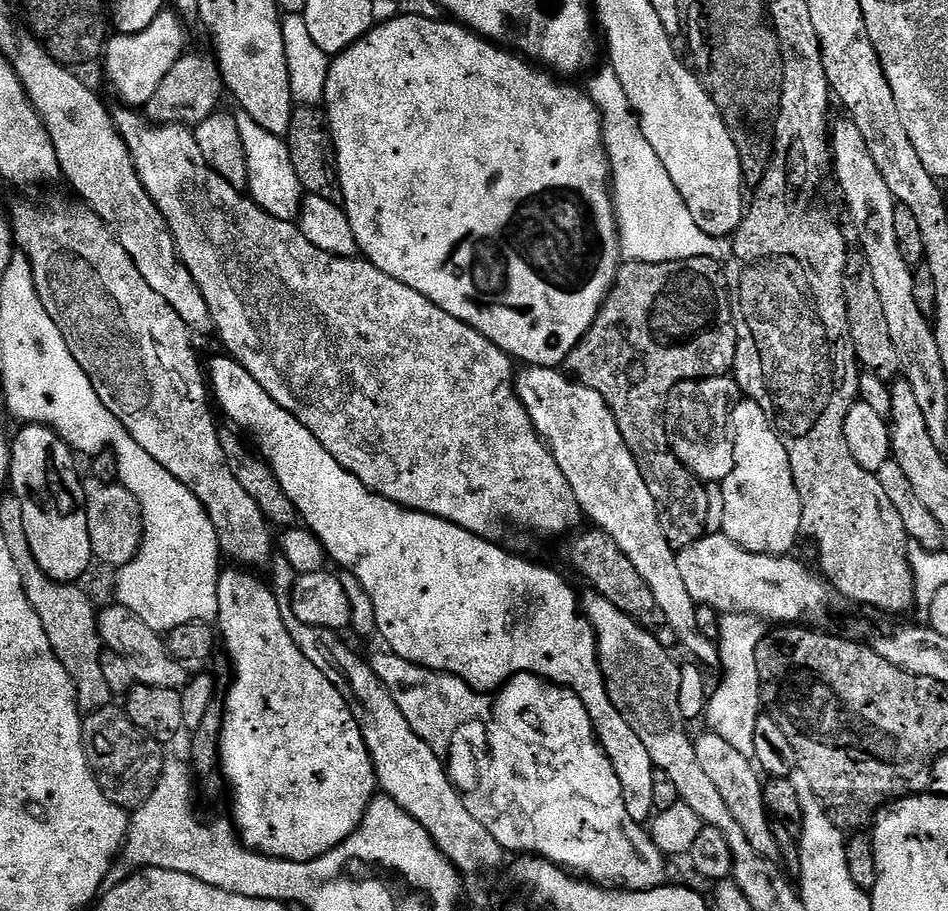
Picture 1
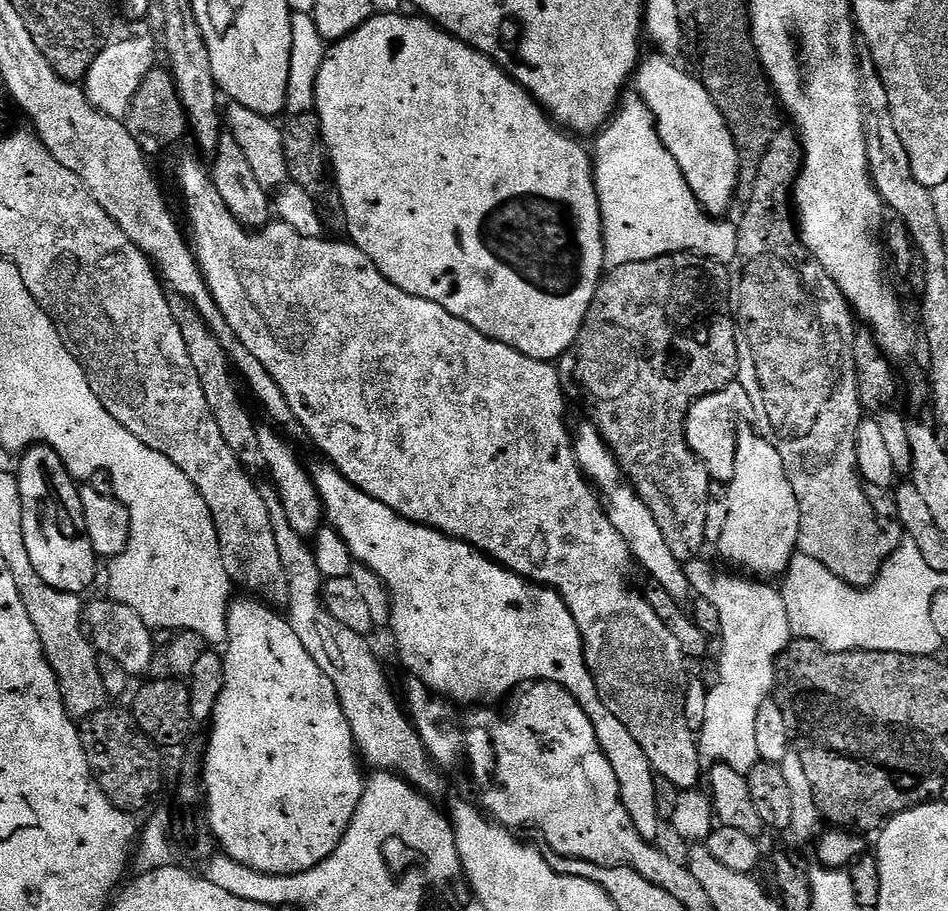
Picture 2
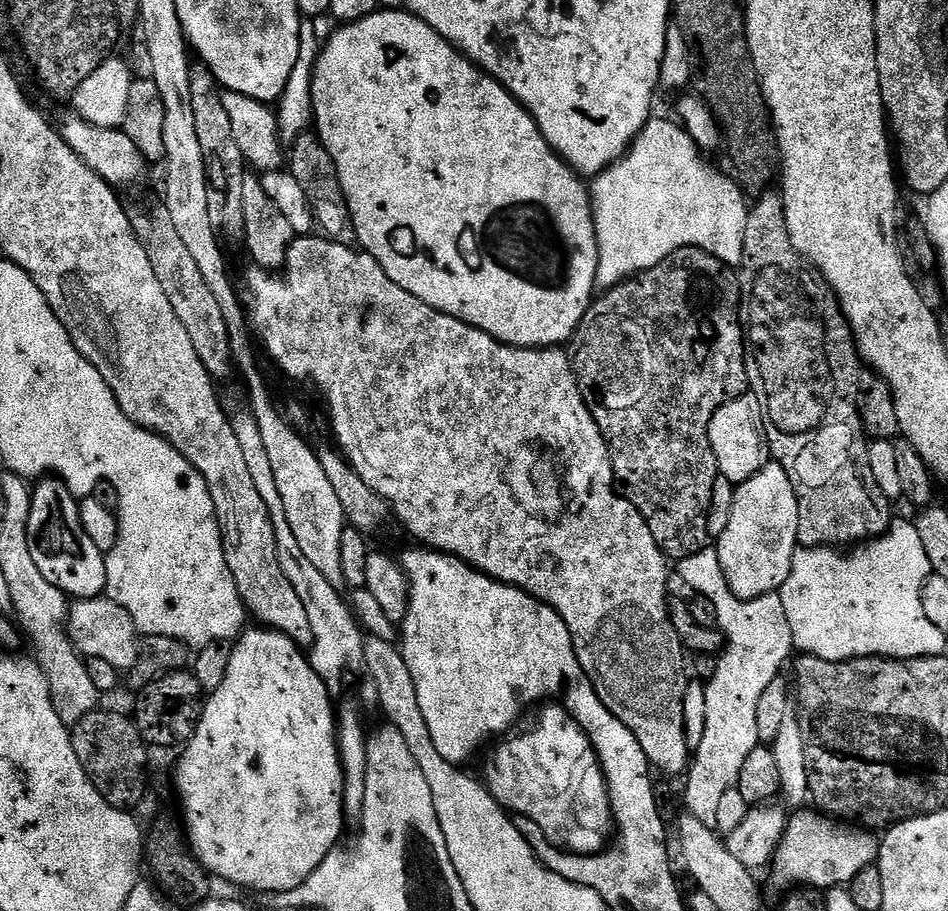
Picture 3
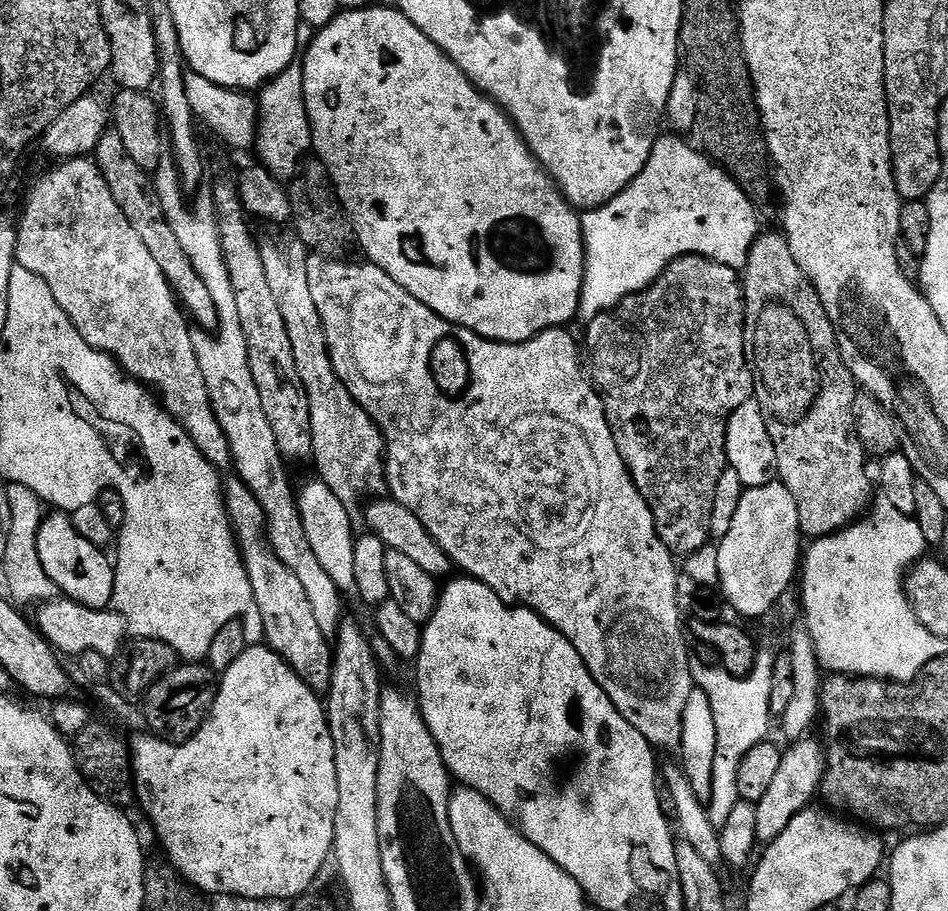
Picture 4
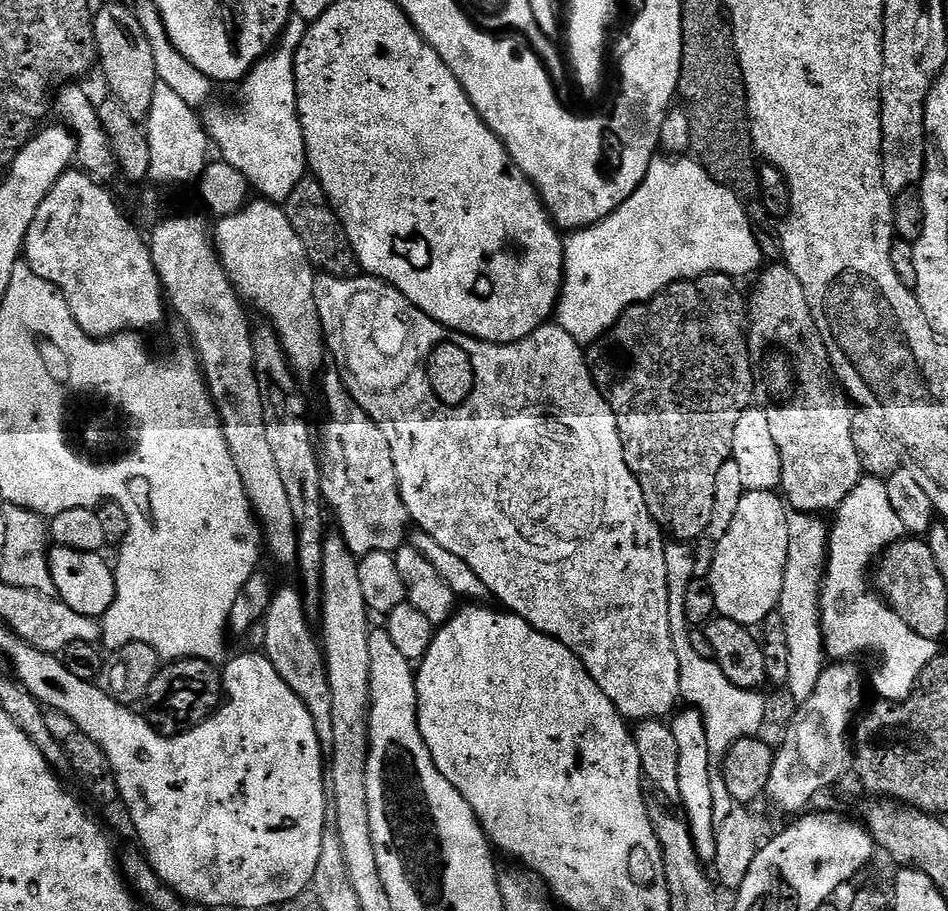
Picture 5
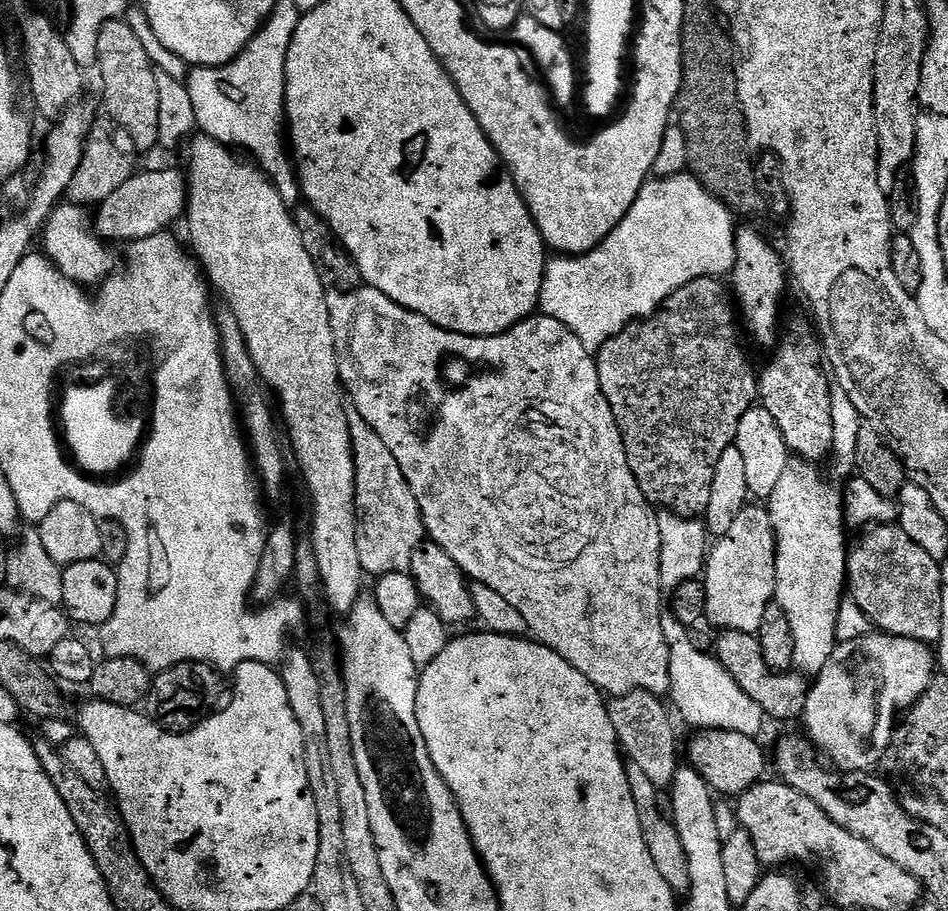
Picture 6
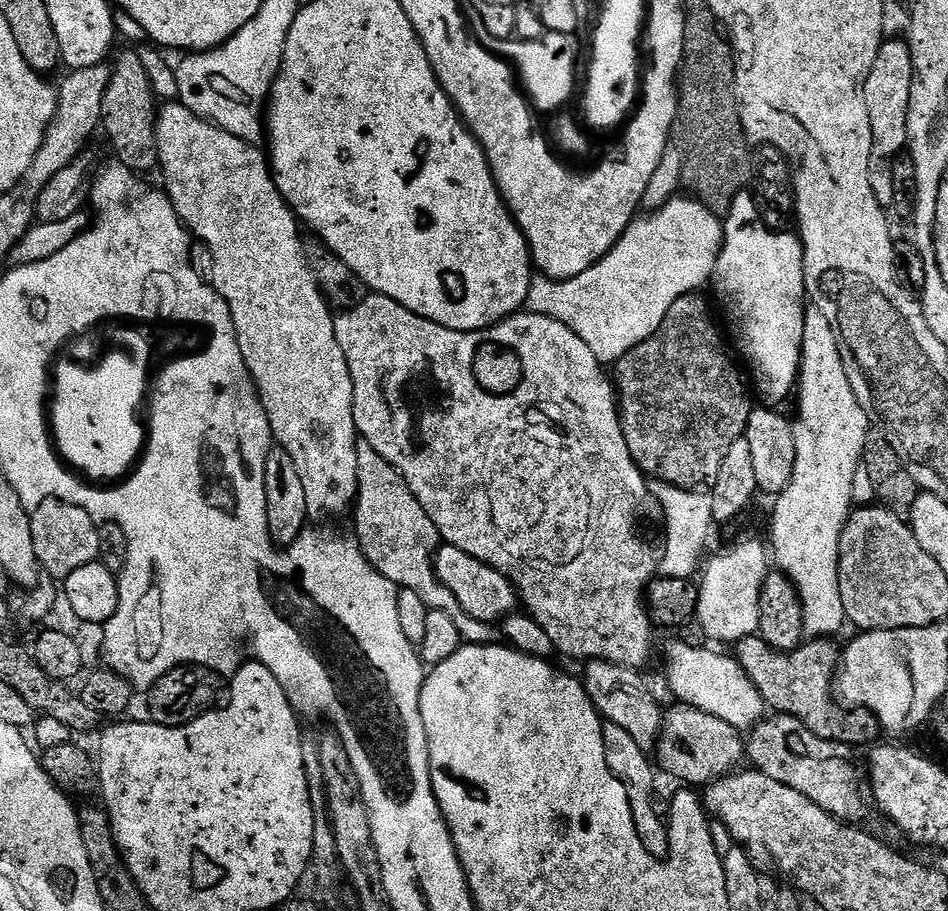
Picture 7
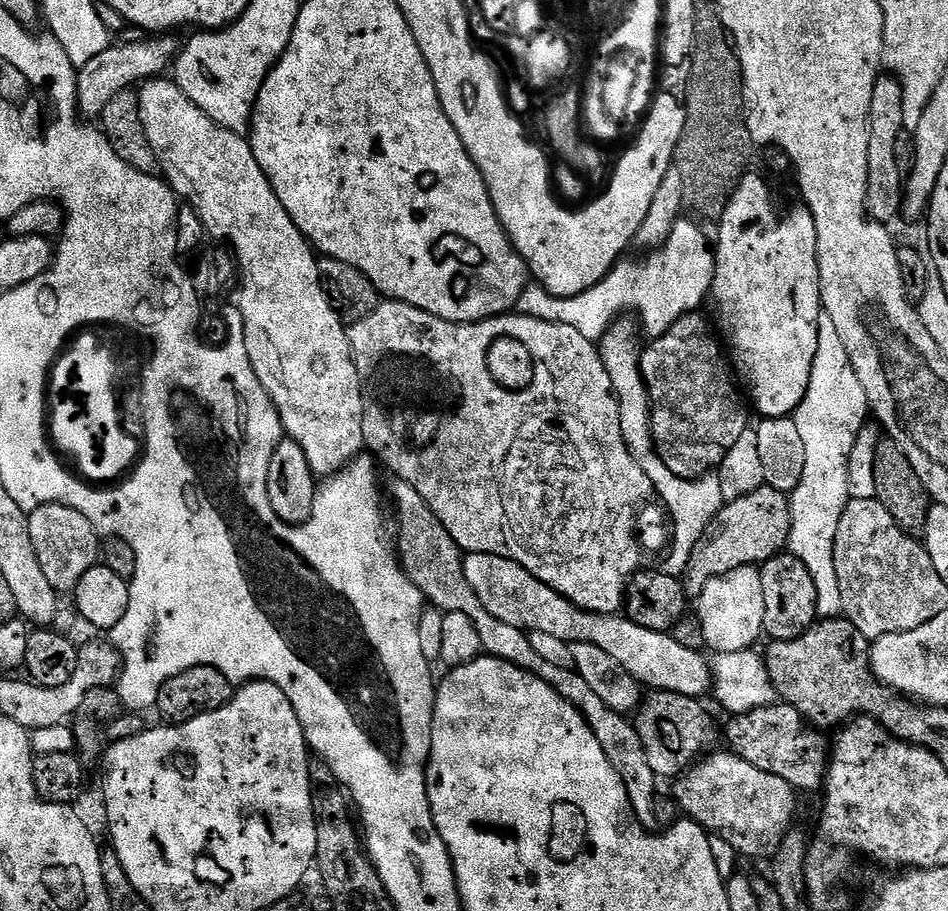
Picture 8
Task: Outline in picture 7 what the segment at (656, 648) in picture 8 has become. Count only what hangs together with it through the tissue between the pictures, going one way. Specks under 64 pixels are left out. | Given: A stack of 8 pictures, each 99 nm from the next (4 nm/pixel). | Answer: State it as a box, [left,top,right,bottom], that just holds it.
[436,543,518,624]

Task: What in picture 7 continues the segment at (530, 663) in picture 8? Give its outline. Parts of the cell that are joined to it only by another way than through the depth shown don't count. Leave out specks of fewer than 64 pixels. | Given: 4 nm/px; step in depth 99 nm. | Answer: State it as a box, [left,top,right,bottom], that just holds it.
[354,439,671,861]

